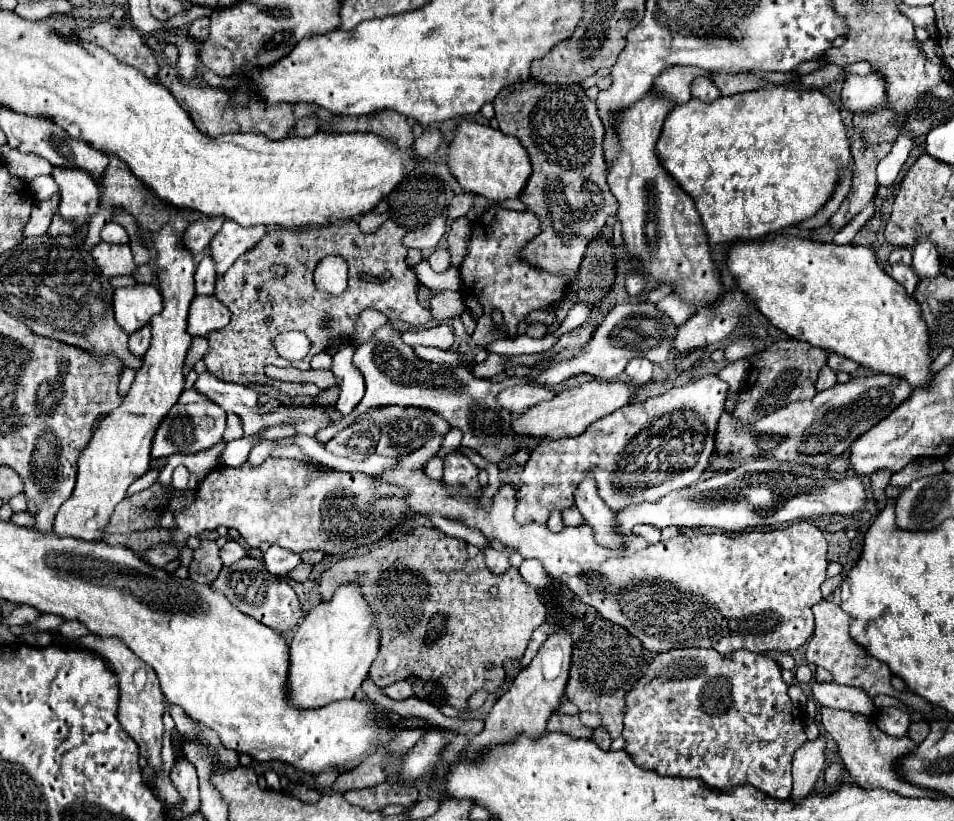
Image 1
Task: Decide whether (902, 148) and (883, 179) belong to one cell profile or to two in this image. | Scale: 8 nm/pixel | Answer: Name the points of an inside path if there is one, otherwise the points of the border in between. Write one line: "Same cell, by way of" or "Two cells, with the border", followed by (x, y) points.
Same cell, by way of (890, 164)

